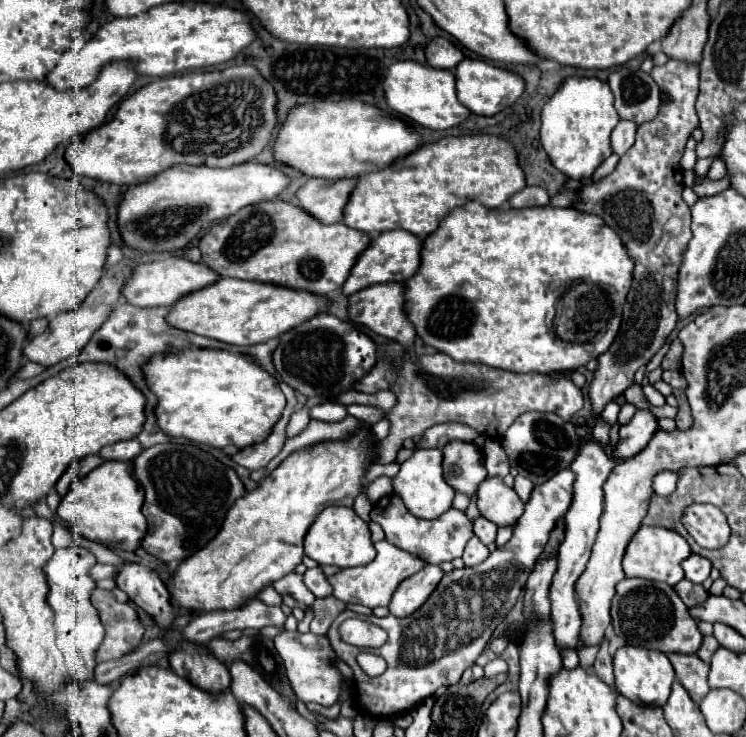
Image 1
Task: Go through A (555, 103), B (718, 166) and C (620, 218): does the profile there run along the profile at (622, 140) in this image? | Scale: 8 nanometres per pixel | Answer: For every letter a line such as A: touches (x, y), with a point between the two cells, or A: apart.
A: touches (611, 134)
B: apart
C: touches (633, 142)

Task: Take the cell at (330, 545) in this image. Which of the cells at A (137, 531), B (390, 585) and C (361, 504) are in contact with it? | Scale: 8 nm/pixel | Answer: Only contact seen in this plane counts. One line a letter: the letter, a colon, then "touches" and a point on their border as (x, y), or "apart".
A: apart
B: touches (366, 563)
C: touches (359, 515)

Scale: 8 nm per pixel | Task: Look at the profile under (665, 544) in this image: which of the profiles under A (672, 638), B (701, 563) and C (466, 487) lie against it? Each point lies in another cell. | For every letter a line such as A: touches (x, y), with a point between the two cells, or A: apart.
A: touches (650, 579)
B: touches (682, 567)
C: apart

